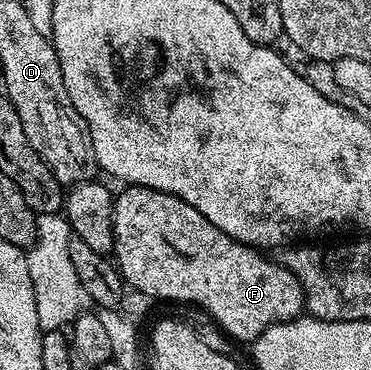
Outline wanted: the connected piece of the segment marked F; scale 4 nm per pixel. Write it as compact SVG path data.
M128 186L123 190L125 192L117 191L112 200L112 243L114 245L114 263L129 289L141 291L142 294L151 298L161 296L164 300L193 300L196 304L204 304L205 310L213 316L209 317L236 342L239 340L245 340L245 342L257 340L270 325L295 320L305 311L304 291L300 285L300 280L289 268L284 267L283 263L276 261L275 264L274 261L267 260L264 257L267 255L261 254L257 249L249 248L246 244L239 244L234 238L230 238L222 230L218 230L218 226L214 226L206 218L202 218L202 214L198 214L198 210L194 210L194 206L182 202L176 196L159 192L153 188Z

